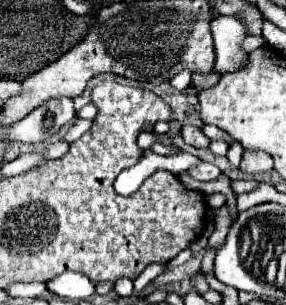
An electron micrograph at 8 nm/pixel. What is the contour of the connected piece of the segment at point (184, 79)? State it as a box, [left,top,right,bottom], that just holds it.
[171,70,191,90]

